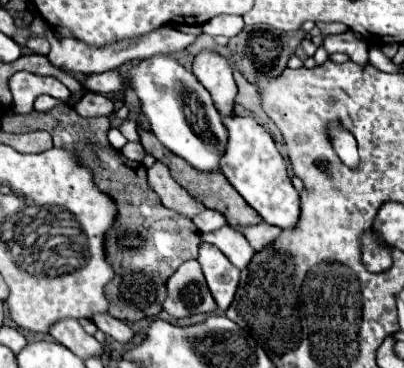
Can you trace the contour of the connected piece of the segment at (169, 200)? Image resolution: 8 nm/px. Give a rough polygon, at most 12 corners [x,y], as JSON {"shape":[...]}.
{"shape":[[168,167],[148,169],[148,185],[168,209],[188,219],[206,209],[182,191]]}

